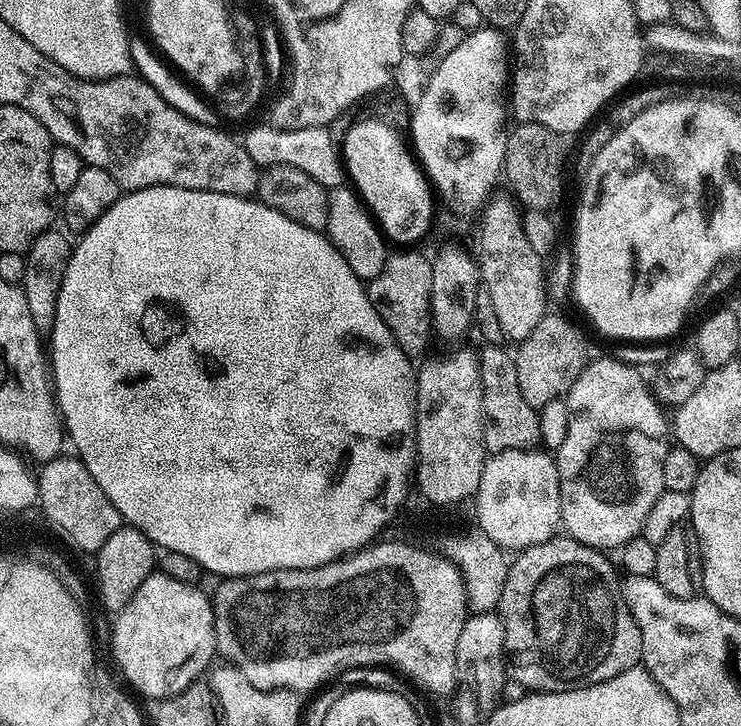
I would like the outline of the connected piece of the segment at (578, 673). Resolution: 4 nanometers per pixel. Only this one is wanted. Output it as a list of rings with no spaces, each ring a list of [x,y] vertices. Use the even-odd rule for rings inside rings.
[[[557,534],[550,537],[546,542],[538,542],[538,546],[530,546],[517,553],[509,563],[506,574],[505,586],[502,588],[500,603],[498,605],[498,617],[504,627],[504,651],[507,663],[510,665],[511,679],[522,682],[522,686],[529,693],[533,692],[569,692],[579,688],[588,688],[591,684],[606,682],[626,670],[637,667],[642,660],[642,634],[638,630],[636,620],[628,609],[624,600],[624,589],[621,577],[616,577],[618,568],[607,560],[603,551],[588,548],[585,544],[579,544],[567,534]]]

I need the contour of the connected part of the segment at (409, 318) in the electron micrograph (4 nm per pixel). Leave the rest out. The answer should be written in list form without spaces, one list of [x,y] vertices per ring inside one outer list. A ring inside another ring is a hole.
[[[412,250],[391,253],[383,264],[382,273],[367,281],[368,297],[378,310],[382,322],[394,334],[394,342],[402,346],[402,354],[416,362],[425,355],[428,343],[434,340],[432,327],[432,263],[429,257]]]

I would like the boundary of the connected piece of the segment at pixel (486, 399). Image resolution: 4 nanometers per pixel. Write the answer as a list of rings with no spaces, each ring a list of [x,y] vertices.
[[[484,346],[481,349],[478,359],[485,449],[489,453],[535,449],[540,444],[540,413],[530,406],[530,402],[526,402],[526,398],[522,398],[522,390],[518,390],[515,355],[511,351],[507,352],[504,346]]]

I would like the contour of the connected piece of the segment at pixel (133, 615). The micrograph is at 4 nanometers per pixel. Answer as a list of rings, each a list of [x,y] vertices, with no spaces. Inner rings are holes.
[[[154,570],[134,590],[134,598],[126,602],[121,612],[115,613],[116,625],[110,628],[110,652],[115,667],[117,664],[125,678],[153,702],[177,696],[197,683],[203,677],[200,675],[209,671],[212,656],[217,655],[212,601],[209,593],[198,587]]]

